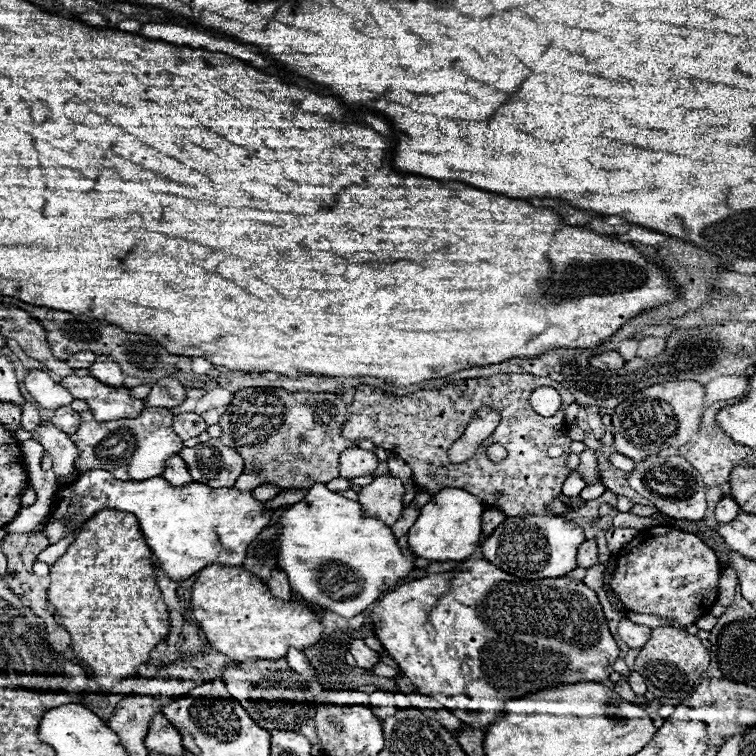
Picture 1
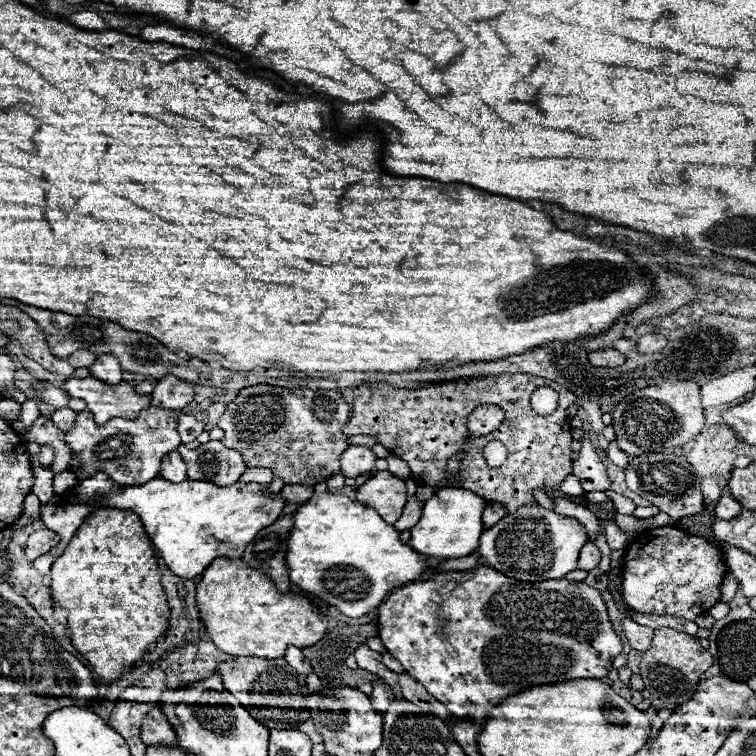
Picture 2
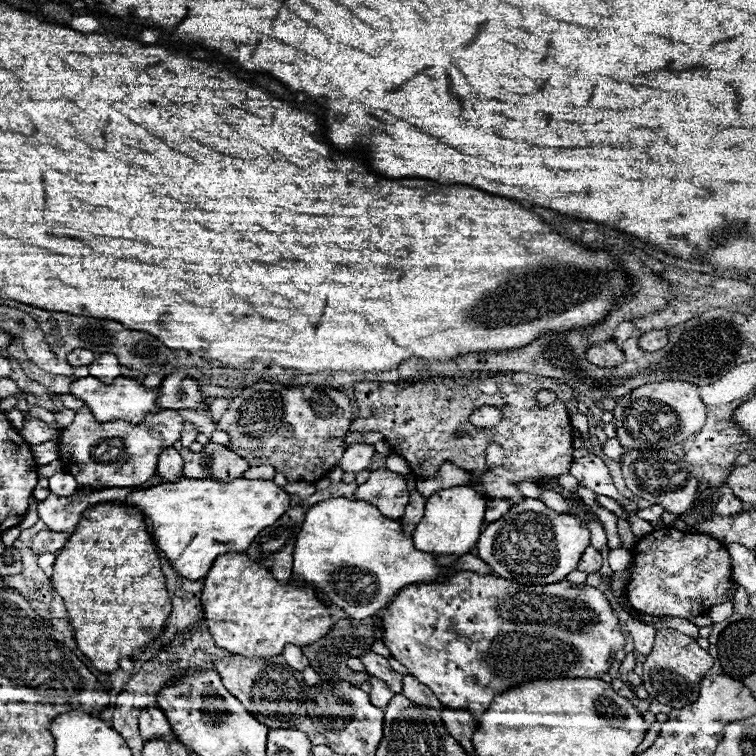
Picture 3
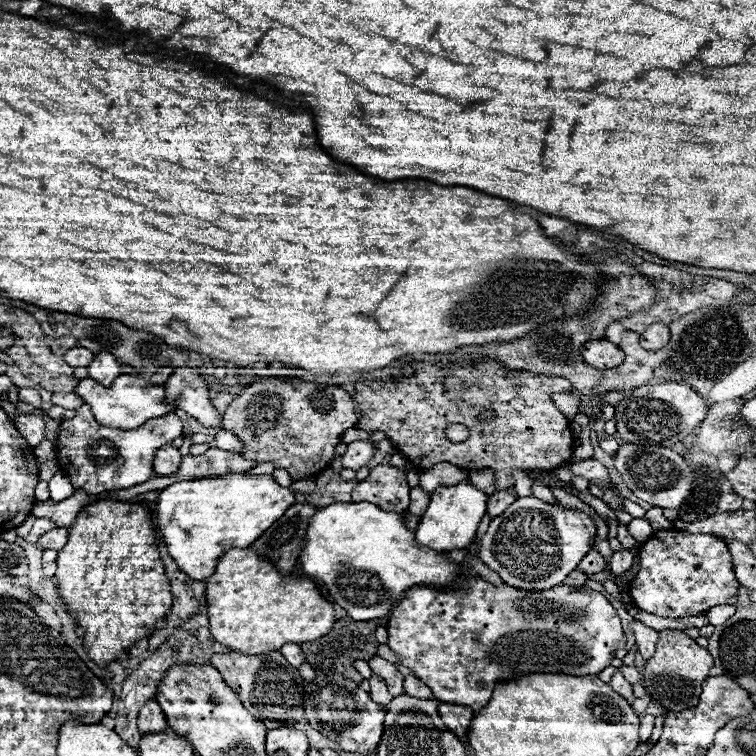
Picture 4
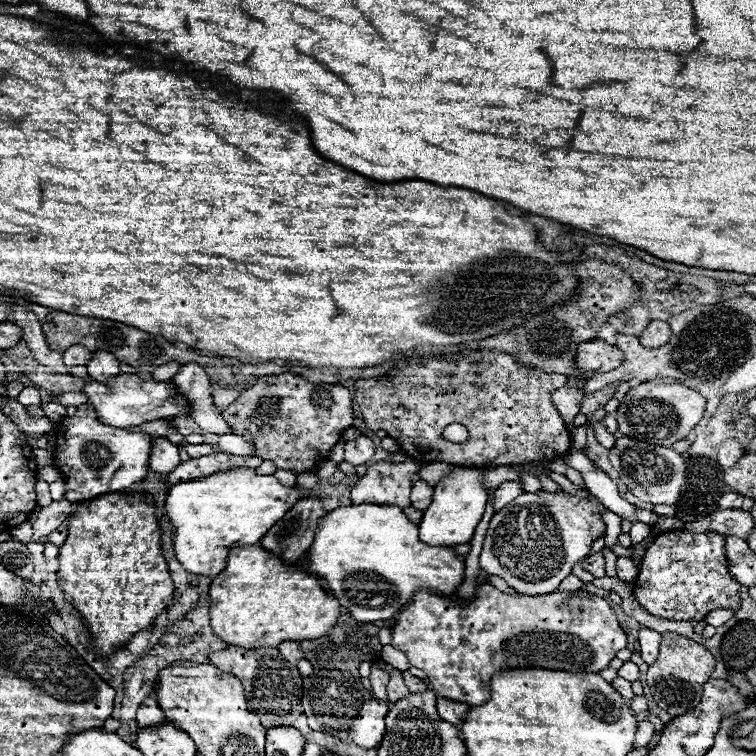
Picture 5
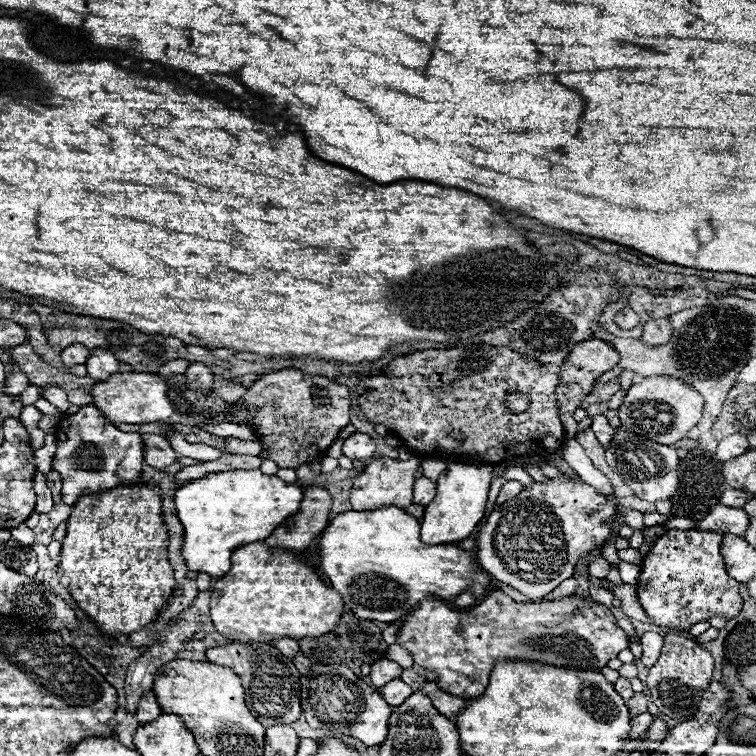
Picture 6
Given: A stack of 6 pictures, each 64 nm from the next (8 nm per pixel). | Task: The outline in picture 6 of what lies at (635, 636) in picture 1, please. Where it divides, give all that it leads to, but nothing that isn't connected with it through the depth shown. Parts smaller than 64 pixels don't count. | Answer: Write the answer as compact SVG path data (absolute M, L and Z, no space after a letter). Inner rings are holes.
M644 632L640 636L640 642L642 642L642 664L646 668L652 668L660 656L660 650L662 650L662 644L664 644L664 638L656 632Z

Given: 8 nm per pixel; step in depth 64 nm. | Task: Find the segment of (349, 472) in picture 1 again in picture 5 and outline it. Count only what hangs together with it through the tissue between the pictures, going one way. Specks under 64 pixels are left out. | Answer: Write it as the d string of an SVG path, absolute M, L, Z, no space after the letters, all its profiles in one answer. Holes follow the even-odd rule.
M360 436L360 438L352 440L352 442L346 442L344 450L346 450L344 460L348 464L352 464L352 466L360 466L360 464L368 464L372 460L376 448L374 448L374 442L370 438Z

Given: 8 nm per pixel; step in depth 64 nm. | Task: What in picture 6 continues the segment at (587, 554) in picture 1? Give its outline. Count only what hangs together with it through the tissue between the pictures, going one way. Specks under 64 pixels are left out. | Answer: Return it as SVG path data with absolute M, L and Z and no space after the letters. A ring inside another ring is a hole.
M598 556L594 562L588 564L588 572L590 572L590 576L594 576L594 578L606 578L608 570L610 570L610 564L608 564L602 556Z

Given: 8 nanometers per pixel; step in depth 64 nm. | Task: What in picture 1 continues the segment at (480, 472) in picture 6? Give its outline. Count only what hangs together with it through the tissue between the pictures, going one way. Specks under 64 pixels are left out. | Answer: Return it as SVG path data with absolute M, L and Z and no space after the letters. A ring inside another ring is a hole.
M444 488L420 510L418 520L408 530L410 552L418 558L426 558L432 562L460 562L470 558L480 542L482 512L484 504L476 496L470 496L470 492L464 492L460 488Z

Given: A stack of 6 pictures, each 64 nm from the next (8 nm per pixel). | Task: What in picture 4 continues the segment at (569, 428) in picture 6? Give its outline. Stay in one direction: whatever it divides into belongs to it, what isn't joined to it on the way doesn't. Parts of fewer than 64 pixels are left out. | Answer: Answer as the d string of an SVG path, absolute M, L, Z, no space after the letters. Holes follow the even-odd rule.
M594 340L582 348L582 358L594 368L610 370L624 362L624 352L608 340ZM554 394L552 402L558 404L558 408L568 416L568 420L572 422L572 418L578 414L580 408L580 400L576 400L576 396L572 394Z

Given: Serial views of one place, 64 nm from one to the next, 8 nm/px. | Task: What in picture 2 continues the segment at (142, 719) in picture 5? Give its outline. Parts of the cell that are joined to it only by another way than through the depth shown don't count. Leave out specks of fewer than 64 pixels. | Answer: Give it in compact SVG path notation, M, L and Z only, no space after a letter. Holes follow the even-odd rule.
M160 708L150 710L150 716L146 716L142 724L142 742L146 746L168 746L178 748L178 738L166 716Z

